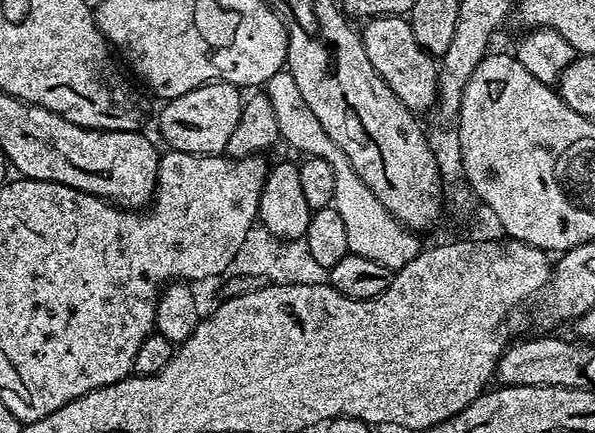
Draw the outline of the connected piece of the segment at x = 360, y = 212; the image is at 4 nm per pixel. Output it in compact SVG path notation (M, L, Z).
M283 69L276 72L264 84L264 93L272 101L272 109L276 112L276 125L281 142L283 144L286 142L292 150L299 151L299 156L320 157L328 161L328 165L332 165L334 182L332 206L344 220L344 233L348 237L350 254L372 257L372 261L380 261L380 265L387 267L391 273L416 258L420 250L419 236L409 227L405 227L395 215L388 213L388 209L380 205L376 193L372 193L372 189L368 189L368 185L360 181L360 173L352 169L352 161L348 161L344 149L340 149L340 145L336 145L336 141L328 137L324 125L320 125L320 120L316 118L316 113L308 109L308 101L304 101L300 88L296 86L296 77L292 77L290 70Z

